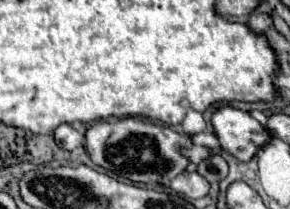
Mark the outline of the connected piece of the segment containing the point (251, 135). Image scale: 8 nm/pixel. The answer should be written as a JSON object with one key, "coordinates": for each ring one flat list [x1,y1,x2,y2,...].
{"coordinates":[[224,106,214,112,212,126,224,150,242,162,250,162,258,148,272,140,272,134,258,120,232,106]]}

